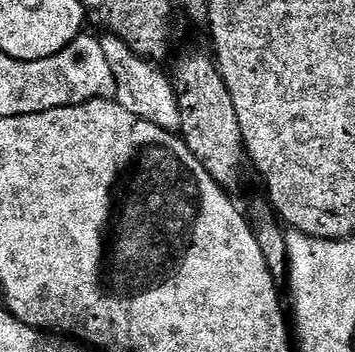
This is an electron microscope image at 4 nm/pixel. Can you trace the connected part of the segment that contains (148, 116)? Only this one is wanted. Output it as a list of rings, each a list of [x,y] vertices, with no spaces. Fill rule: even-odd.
[[[114,36],[102,39],[105,48],[105,56],[109,56],[109,68],[113,68],[113,80],[115,81],[114,101],[120,102],[125,109],[133,112],[141,120],[149,120],[149,124],[157,124],[157,128],[163,128],[172,132],[178,131],[181,124],[181,112],[175,99],[175,89],[171,87],[170,77],[158,70],[154,61],[142,58],[125,40]]]

